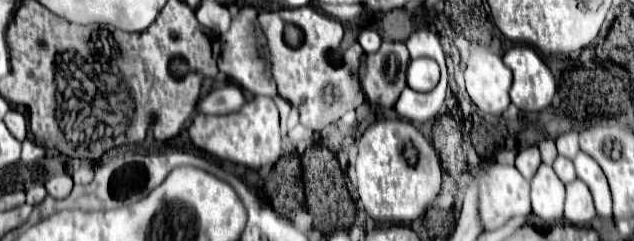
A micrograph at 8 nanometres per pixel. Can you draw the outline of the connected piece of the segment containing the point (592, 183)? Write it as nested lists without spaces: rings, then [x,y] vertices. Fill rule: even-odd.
[[[579,152],[575,156],[573,164],[577,170],[577,178],[581,178],[593,194],[597,216],[611,218],[611,192],[609,192],[607,178],[605,178],[603,170],[599,170],[599,164],[591,156],[587,156],[585,152]]]

